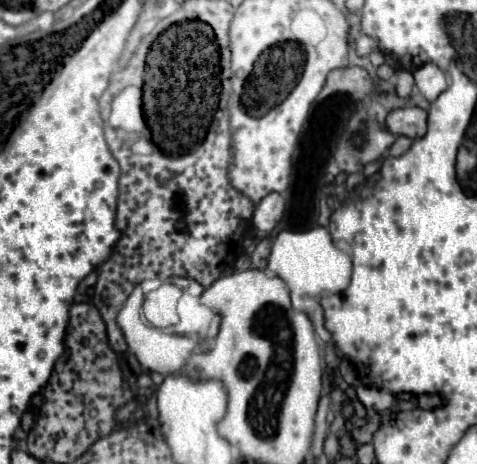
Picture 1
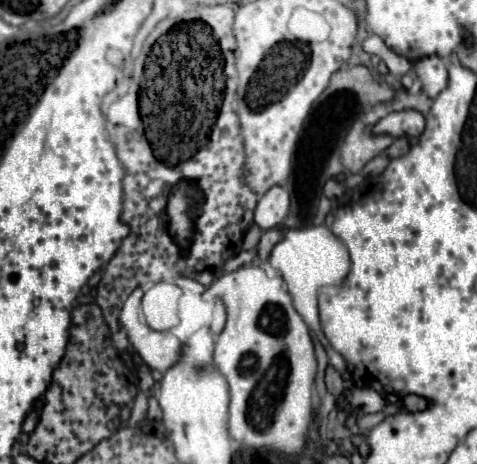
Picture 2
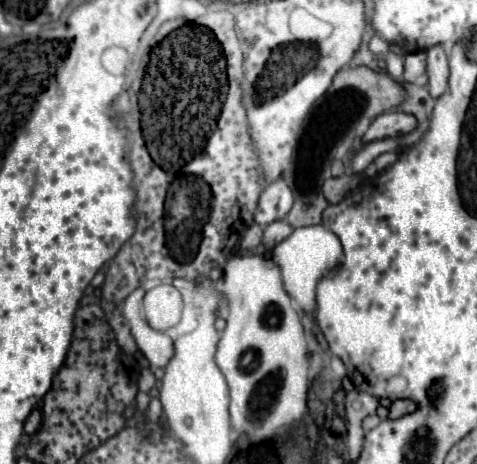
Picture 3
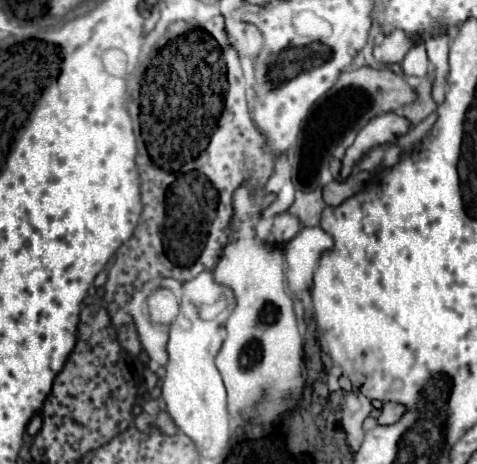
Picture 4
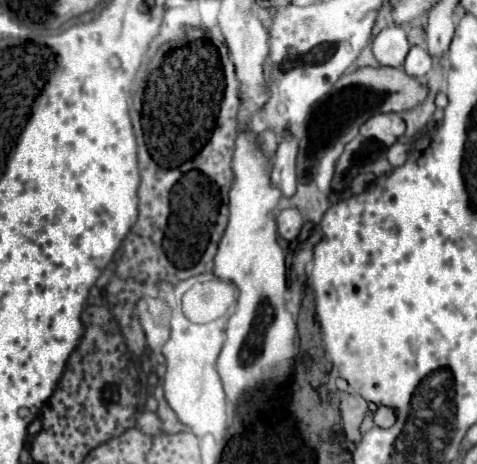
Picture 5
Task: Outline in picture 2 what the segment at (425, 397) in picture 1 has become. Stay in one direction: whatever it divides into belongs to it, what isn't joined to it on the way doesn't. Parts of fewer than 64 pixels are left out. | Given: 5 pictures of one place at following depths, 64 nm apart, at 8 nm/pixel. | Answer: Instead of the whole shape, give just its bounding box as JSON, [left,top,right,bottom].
[404,394,428,412]

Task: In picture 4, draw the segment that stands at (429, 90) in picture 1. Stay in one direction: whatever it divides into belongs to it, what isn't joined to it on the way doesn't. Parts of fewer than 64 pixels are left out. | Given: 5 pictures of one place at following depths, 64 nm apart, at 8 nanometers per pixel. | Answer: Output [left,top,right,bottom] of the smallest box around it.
[426,36,448,104]

